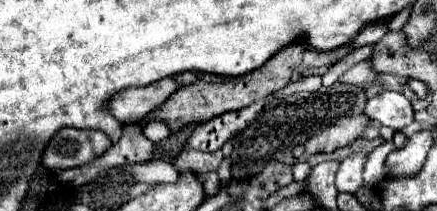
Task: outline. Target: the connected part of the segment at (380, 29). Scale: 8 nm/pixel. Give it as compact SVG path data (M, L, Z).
M370 23L370 25L368 25L366 29L362 29L362 31L358 33L358 37L352 41L352 49L364 47L364 45L374 45L374 43L378 43L386 33L388 33L386 23Z

